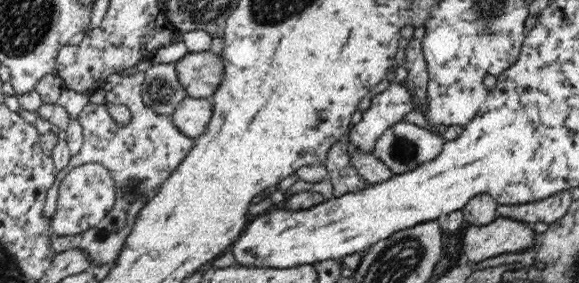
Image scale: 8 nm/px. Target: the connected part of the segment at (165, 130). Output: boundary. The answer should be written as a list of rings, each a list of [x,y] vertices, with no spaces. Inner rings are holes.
[[[138,71],[122,76],[121,83],[106,92],[103,104],[89,102],[78,114],[77,119],[83,127],[84,135],[82,148],[78,154],[71,155],[67,167],[58,170],[55,181],[45,197],[43,217],[49,221],[49,218],[55,214],[59,183],[63,177],[76,167],[87,163],[99,163],[111,172],[115,182],[115,205],[96,227],[73,236],[59,236],[56,233],[51,235],[51,248],[56,253],[79,248],[91,258],[91,265],[113,266],[143,206],[157,195],[162,183],[177,169],[181,160],[185,159],[193,147],[194,139],[182,133],[171,116],[161,115],[143,104],[141,88],[144,77],[145,74]],[[107,105],[128,107],[131,112],[129,123],[119,127],[119,123],[109,114]]]

